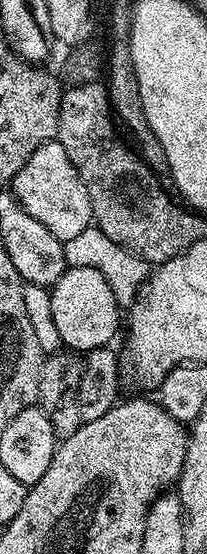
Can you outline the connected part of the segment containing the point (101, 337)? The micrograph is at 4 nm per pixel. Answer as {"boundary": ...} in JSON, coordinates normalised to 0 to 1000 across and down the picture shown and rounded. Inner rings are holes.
{"boundary":[[[444,480],[324,482],[304,498],[242,522],[242,536],[271,596],[333,634],[411,639],[469,628],[507,628],[565,599],[575,605],[580,552],[560,545],[560,531],[541,531],[541,516],[522,516],[522,502],[502,502],[483,487],[444,487]]]}

